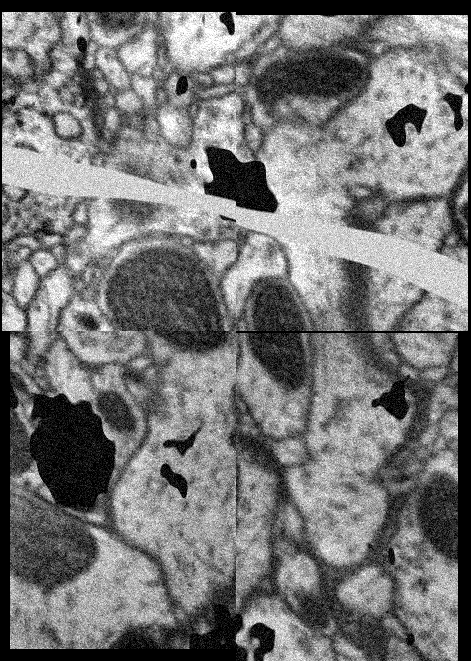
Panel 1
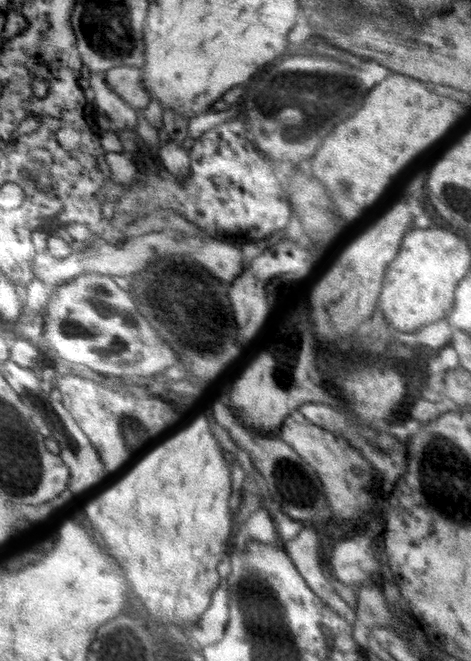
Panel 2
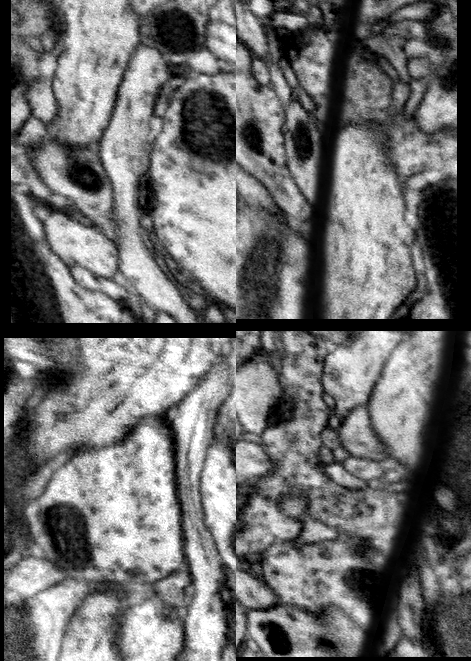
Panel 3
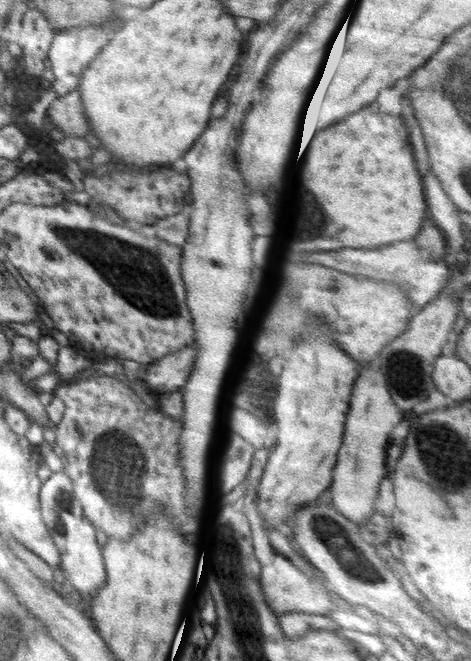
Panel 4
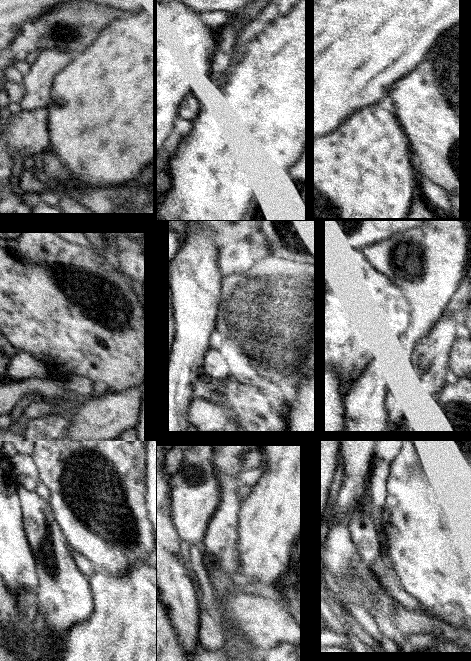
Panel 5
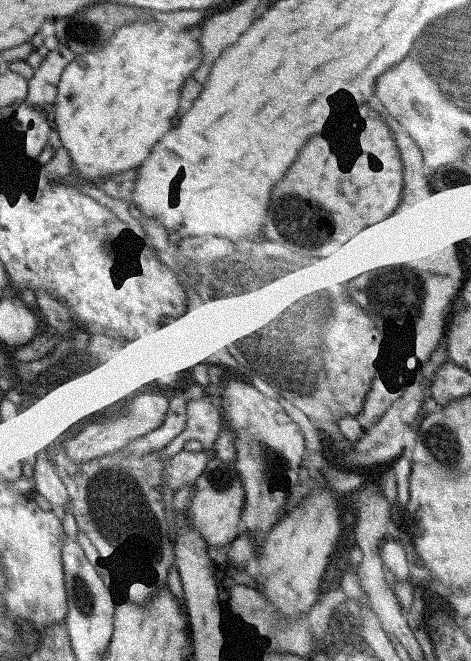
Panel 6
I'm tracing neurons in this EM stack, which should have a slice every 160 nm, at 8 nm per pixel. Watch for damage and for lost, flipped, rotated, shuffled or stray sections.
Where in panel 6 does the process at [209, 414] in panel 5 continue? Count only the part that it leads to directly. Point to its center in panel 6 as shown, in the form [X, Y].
[205, 421]

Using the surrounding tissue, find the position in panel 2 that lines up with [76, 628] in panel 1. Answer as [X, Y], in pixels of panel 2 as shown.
[53, 609]

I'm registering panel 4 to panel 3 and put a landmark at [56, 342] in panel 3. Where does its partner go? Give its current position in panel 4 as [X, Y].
[314, 8]

